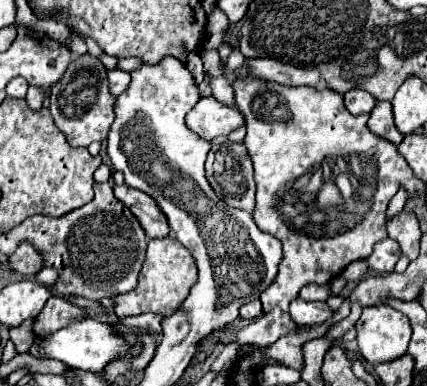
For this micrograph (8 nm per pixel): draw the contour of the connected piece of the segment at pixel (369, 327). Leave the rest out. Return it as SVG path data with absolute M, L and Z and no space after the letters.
M390 305L368 307L356 323L356 341L364 361L378 365L394 361L408 351L410 321Z

